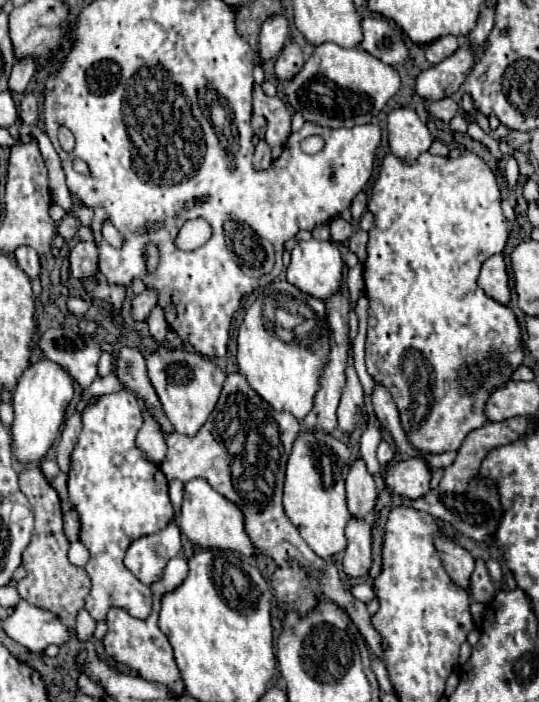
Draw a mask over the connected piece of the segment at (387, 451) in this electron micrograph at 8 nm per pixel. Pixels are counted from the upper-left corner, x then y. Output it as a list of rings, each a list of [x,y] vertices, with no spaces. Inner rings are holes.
[[[382,438],[382,440],[380,440],[380,444],[378,444],[378,462],[382,464],[382,468],[384,468],[384,466],[394,458],[394,454],[396,454],[394,444],[392,444],[390,440]]]

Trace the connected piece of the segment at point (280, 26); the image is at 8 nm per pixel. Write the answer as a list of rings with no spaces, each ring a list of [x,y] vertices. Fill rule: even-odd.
[[[282,14],[266,18],[260,32],[260,58],[266,62],[278,56],[278,52],[284,48],[284,42],[288,40],[288,34],[290,34],[290,26]]]

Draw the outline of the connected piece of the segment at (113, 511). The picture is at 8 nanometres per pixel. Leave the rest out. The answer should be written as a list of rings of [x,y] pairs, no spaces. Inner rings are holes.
[[[118,390],[98,396],[94,404],[82,410],[82,430],[72,450],[68,494],[80,516],[80,540],[90,550],[86,572],[92,578],[92,590],[86,598],[86,610],[96,622],[106,620],[112,606],[126,610],[134,618],[148,618],[152,592],[126,570],[122,558],[132,540],[164,530],[174,518],[166,476],[156,464],[148,462],[134,444],[140,426],[142,412],[132,392]],[[114,454],[124,456],[124,466],[112,464]]]

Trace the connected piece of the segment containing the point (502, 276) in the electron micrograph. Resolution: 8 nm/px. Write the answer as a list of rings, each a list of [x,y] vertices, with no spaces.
[[[494,254],[488,258],[480,270],[478,286],[496,302],[508,304],[510,288],[508,288],[508,272],[502,254]]]

